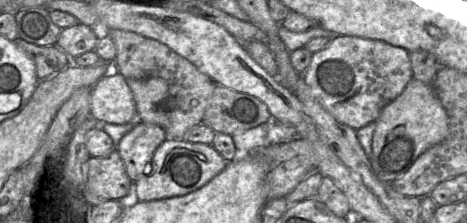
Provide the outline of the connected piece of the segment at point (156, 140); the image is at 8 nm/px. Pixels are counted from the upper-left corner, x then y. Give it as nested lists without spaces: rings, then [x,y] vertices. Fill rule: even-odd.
[[[139,122],[119,141],[116,149],[133,183],[147,174],[154,152],[166,139],[163,128]]]

